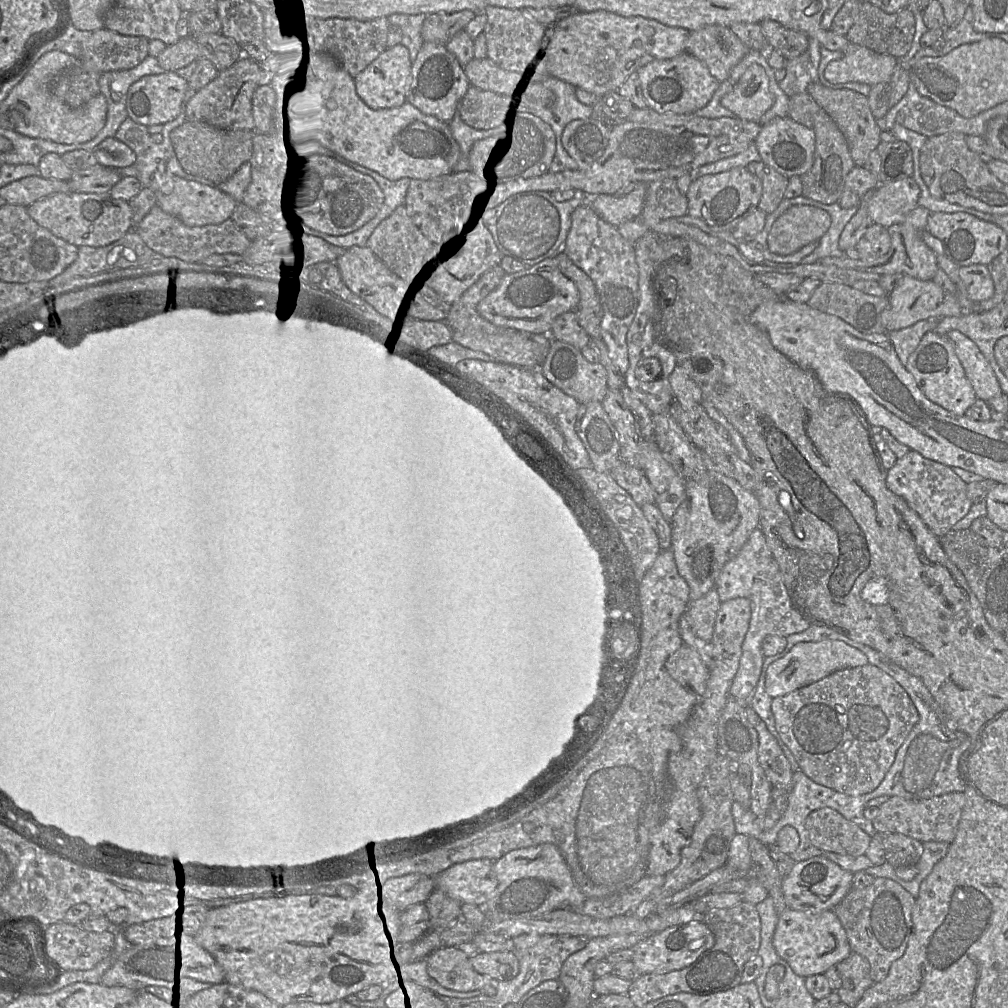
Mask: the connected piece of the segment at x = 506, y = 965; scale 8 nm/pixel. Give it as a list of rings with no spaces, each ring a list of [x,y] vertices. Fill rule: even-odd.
[[[514,951],[480,952],[470,959],[477,972],[498,981],[511,980],[520,970],[520,962]]]

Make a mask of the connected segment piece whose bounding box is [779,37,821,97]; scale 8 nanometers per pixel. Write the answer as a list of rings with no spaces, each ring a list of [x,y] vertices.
[[[809,37],[808,49],[800,56],[786,61],[786,77],[779,87],[789,97],[807,91],[810,83],[819,82],[818,67],[821,60],[821,44]]]

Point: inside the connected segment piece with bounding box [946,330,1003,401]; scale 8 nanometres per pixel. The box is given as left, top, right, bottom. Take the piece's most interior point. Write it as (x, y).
(979, 372)

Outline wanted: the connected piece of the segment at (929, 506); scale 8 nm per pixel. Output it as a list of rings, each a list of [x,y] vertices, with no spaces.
[[[914,450],[897,459],[894,466],[887,470],[886,484],[889,490],[906,501],[937,537],[952,530],[973,504],[967,497],[967,483],[950,466],[927,459]]]

